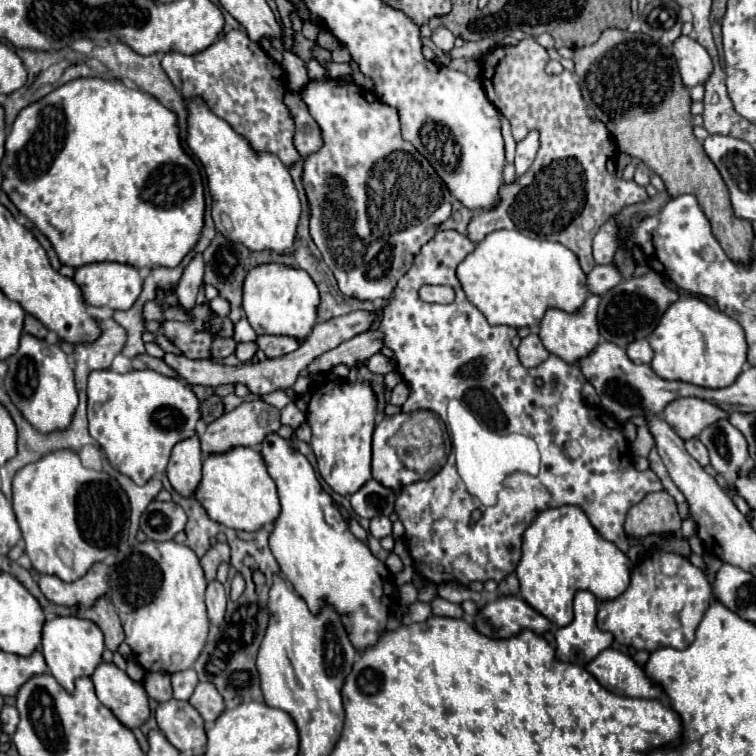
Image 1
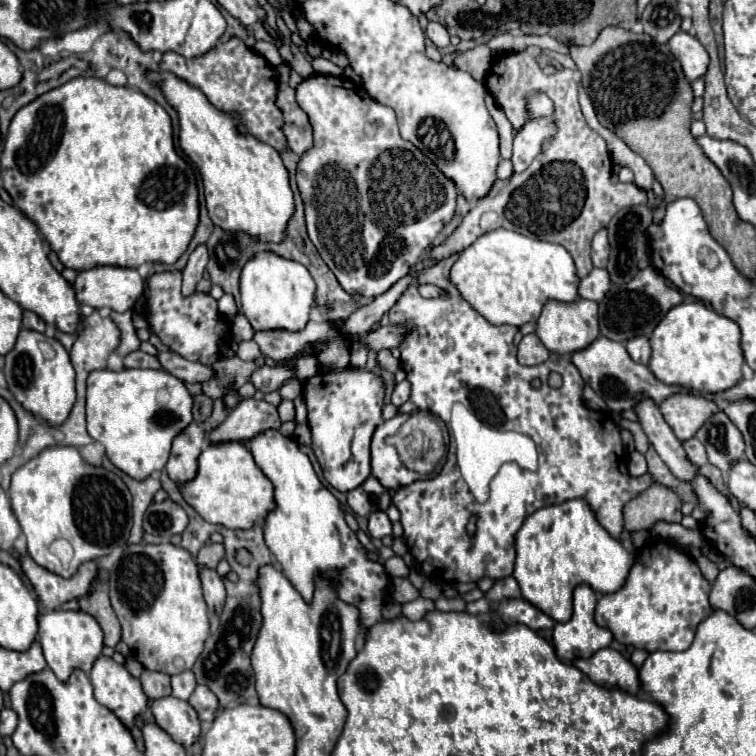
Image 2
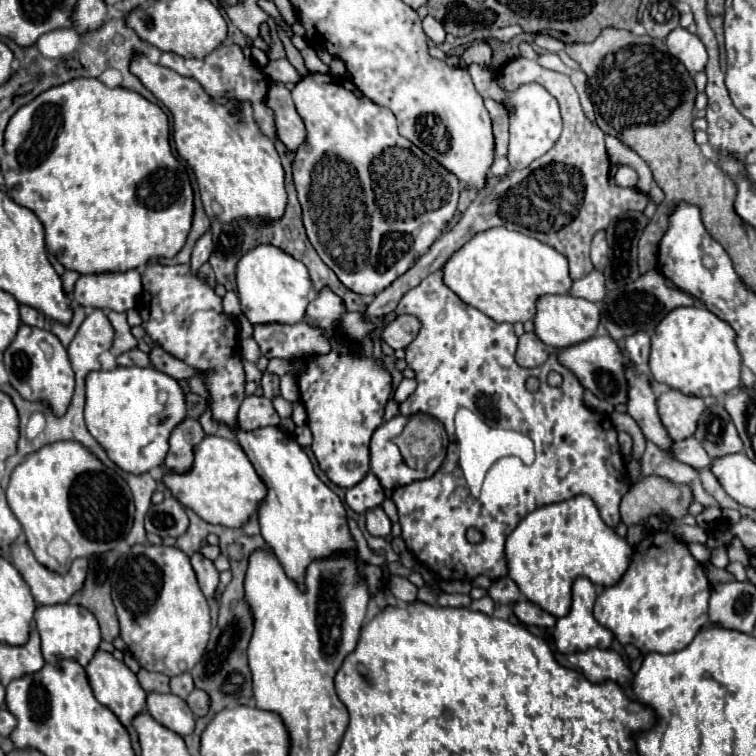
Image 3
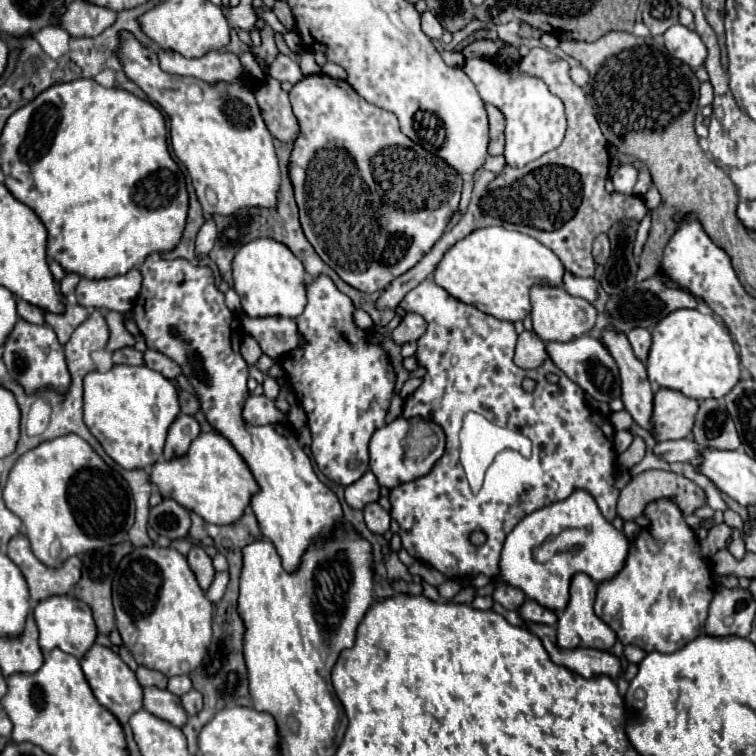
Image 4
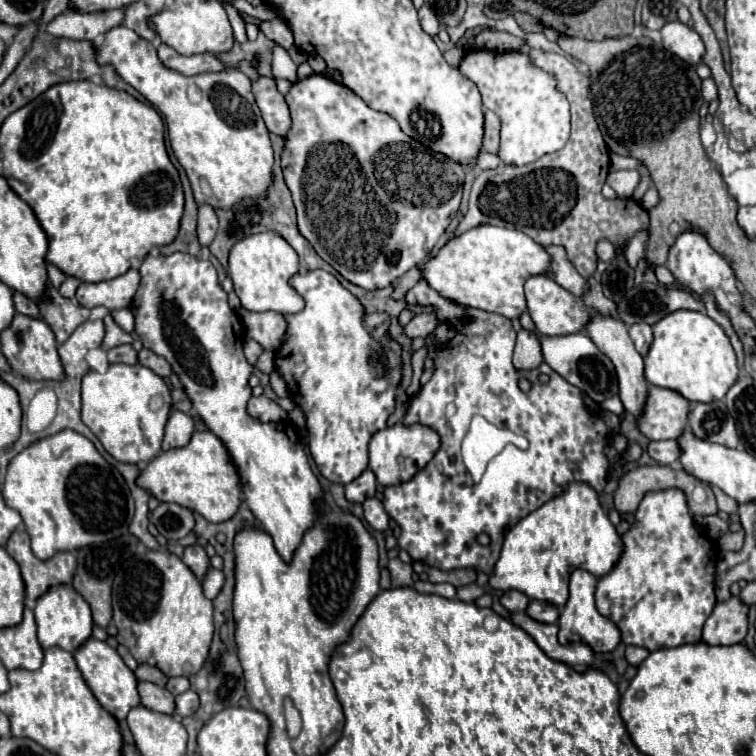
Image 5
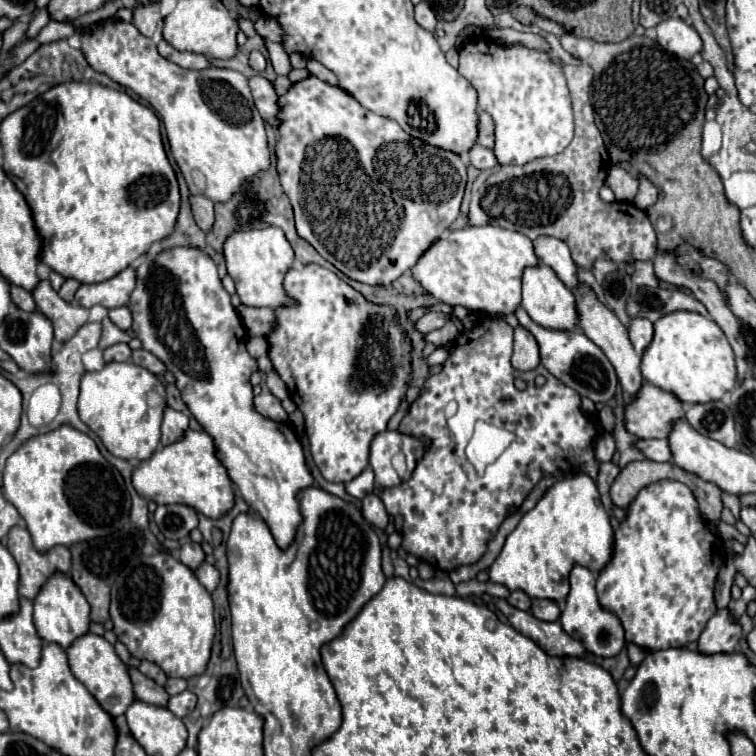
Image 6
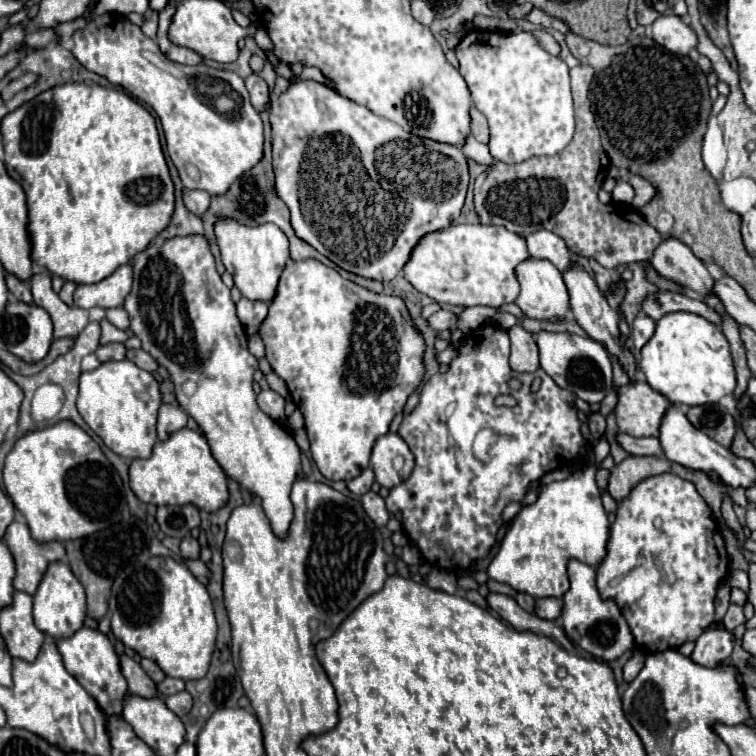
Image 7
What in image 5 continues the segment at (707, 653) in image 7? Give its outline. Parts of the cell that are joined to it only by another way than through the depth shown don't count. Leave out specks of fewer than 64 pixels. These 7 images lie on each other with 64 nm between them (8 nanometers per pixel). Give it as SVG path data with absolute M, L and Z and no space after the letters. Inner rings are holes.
M730 596L724 602L716 602L712 614L708 616L706 624L704 624L704 634L702 640L706 644L736 644L742 642L748 634L748 604L742 602L740 596Z

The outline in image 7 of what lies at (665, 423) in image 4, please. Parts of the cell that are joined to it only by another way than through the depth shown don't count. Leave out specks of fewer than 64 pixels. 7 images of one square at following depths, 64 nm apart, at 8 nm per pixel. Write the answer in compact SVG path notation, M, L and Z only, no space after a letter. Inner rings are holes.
M644 380L628 384L620 390L616 404L616 418L620 432L630 436L658 436L664 414L674 404Z

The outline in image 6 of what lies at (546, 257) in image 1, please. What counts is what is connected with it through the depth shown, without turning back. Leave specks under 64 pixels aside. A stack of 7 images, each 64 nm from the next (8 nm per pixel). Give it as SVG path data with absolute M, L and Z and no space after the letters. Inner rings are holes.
M486 224L454 230L432 244L432 248L416 262L412 274L428 294L448 306L464 306L474 312L498 316L514 314L520 308L522 274L528 266L538 264L540 258L528 236Z

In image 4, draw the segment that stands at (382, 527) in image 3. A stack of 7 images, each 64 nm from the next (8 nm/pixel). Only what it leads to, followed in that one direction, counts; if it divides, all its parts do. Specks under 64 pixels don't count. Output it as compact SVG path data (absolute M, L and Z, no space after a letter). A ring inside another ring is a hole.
M378 502L364 508L364 520L368 530L374 534L386 534L390 528L390 514Z

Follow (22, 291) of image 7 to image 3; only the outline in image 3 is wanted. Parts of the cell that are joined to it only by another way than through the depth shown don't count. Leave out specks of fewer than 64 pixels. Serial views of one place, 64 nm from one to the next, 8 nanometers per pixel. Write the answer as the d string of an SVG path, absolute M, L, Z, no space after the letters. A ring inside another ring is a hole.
M20 306L20 318L22 318L22 324L34 326L34 328L44 328L44 316L30 306Z

